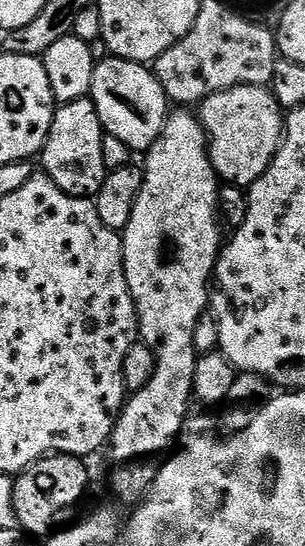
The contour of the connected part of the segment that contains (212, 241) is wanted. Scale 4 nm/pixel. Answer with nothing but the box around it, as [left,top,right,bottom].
[108,112,224,507]

